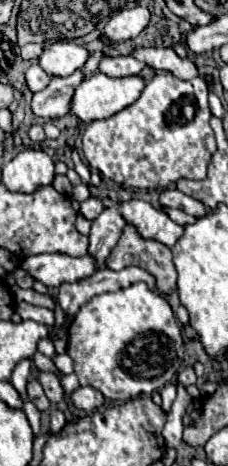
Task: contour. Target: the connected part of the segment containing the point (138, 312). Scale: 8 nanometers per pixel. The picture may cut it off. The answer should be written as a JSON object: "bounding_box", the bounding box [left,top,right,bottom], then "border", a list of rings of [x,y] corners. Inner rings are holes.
{"bounding_box":[68,283,184,401],"border":[[[134,283],[126,289],[114,293],[96,295],[80,313],[74,317],[68,331],[68,355],[74,361],[74,371],[80,379],[80,385],[90,385],[98,389],[104,397],[114,401],[128,401],[142,393],[154,393],[170,383],[184,361],[184,343],[182,329],[172,313],[168,301],[148,289],[146,283]]]}

